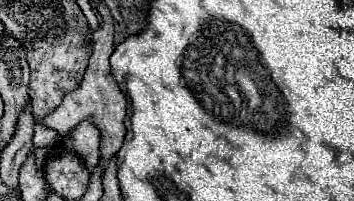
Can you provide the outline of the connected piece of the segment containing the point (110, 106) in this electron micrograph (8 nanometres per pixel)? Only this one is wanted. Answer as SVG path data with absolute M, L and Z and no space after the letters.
M104 23L96 33L94 33L94 49L92 49L92 55L90 55L90 65L84 73L84 79L80 83L78 89L74 89L72 93L68 93L64 97L64 101L60 103L60 107L44 117L44 119L36 119L36 123L44 123L46 127L50 129L56 129L60 135L66 135L68 131L72 131L76 127L76 119L90 119L100 135L102 135L102 143L100 143L100 169L106 171L110 159L116 155L116 151L120 149L122 145L122 139L124 139L124 115L126 115L126 99L124 95L120 93L114 77L110 75L110 55L114 51L114 31L112 31L112 25Z

